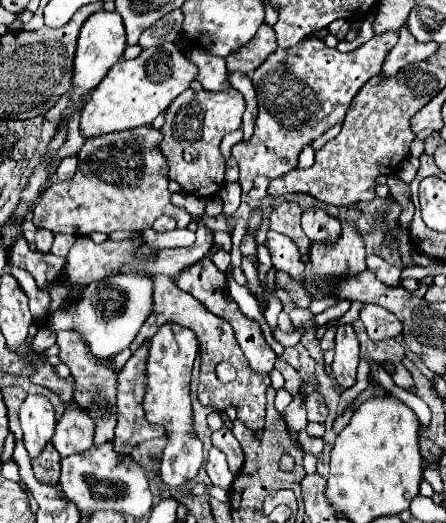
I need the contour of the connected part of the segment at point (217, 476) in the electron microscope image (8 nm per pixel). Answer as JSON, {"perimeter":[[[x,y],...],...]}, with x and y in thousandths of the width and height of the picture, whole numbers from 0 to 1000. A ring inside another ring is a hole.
{"perimeter":[[[473,855],[473,862],[469,862],[464,908],[473,912],[473,924],[478,927],[491,927],[500,935],[518,935],[518,924],[522,924],[527,912],[513,904],[504,866],[496,859],[487,859],[487,855]]]}

